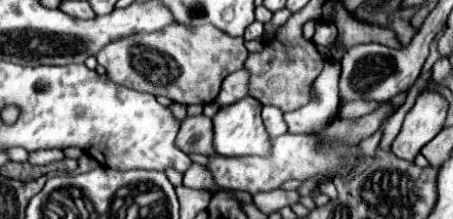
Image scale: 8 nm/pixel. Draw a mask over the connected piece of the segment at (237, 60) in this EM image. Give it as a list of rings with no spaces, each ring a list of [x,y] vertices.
[[[172,23],[154,33],[136,33],[112,41],[96,53],[98,65],[106,69],[114,83],[152,95],[164,95],[180,105],[212,103],[218,97],[224,77],[242,69],[246,57],[244,37],[230,37],[212,25],[186,27],[180,23]]]

